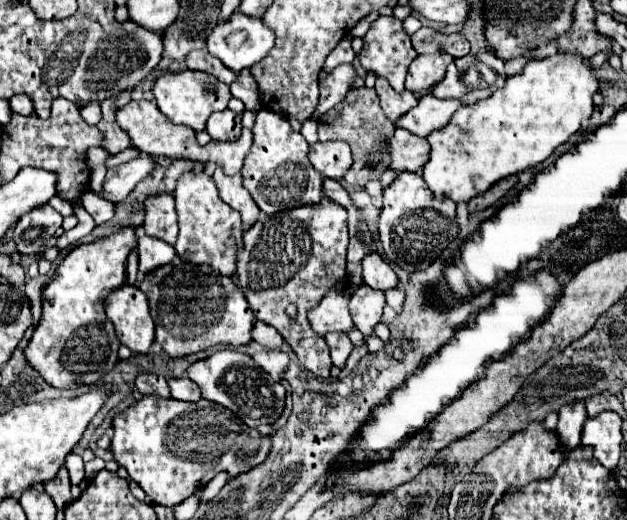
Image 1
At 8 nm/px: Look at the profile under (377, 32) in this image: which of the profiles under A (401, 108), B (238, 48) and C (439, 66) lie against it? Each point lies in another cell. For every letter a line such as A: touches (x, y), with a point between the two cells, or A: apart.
A: touches (390, 85)
B: apart
C: touches (407, 72)

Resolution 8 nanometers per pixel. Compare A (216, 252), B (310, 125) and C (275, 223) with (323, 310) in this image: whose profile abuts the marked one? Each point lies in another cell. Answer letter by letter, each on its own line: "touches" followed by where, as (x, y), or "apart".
A: apart
B: apart
C: touches (317, 306)

